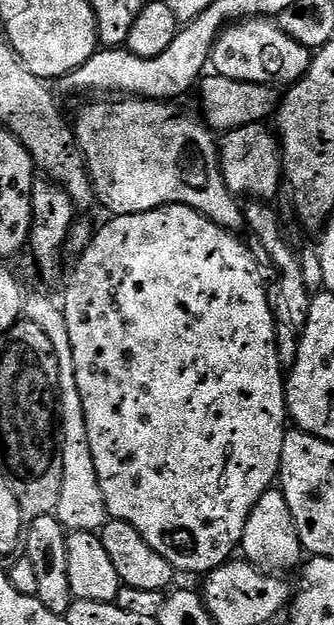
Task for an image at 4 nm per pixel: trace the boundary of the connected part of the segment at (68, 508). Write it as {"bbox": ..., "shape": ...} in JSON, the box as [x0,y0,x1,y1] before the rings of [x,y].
{"bbox":[27,296,107,533],"shape":[[[29,296],[27,300],[28,315],[43,330],[47,330],[47,338],[51,338],[51,346],[55,346],[55,358],[59,358],[59,443],[63,458],[63,490],[59,498],[59,506],[55,513],[57,521],[69,532],[100,533],[105,525],[107,513],[103,502],[103,490],[99,490],[99,478],[95,474],[95,458],[91,458],[91,446],[87,442],[87,422],[83,418],[83,402],[79,398],[79,390],[75,382],[75,362],[71,350],[71,338],[67,334],[65,313],[53,300],[45,296]]]}

